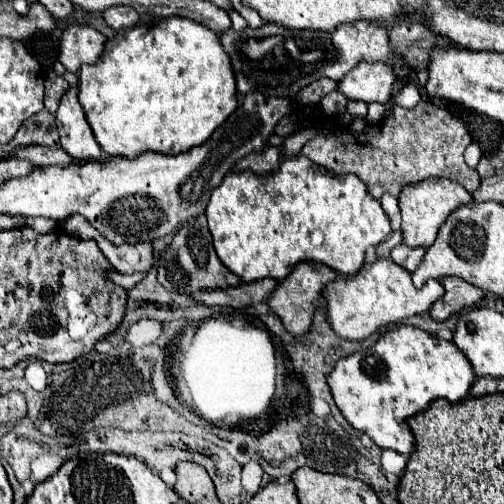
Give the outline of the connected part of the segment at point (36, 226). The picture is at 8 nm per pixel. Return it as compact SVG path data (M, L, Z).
M32 217L27 219L27 227L31 227L38 235L45 234L53 230L57 222L45 217Z

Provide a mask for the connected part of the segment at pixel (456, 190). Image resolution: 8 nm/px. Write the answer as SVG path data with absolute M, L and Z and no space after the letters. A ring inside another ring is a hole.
M427 179L421 181L417 185L405 187L405 191L399 197L399 207L401 207L401 215L403 215L403 239L405 245L409 247L431 247L431 243L437 237L439 227L447 221L447 217L461 205L473 203L473 195L463 189L459 183L447 181L447 179Z

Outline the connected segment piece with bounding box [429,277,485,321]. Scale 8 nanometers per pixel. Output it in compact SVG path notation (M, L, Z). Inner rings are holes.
M447 277L443 279L443 285L445 285L443 299L439 299L439 303L435 303L435 307L431 307L429 311L429 315L435 321L447 321L453 313L459 313L461 309L471 307L485 299L485 293L481 289L473 287L471 283L465 283L463 279Z

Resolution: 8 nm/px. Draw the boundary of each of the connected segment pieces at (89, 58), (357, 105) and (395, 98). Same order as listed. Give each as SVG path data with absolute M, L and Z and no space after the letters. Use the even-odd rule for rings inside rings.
M87 25L67 27L59 43L57 59L69 73L77 73L81 65L95 63L95 59L99 59L103 43L105 37Z
M348 102L346 110L354 120L365 120L368 111L368 105L363 102Z
M407 83L405 87L393 91L391 101L393 101L395 105L405 107L405 109L413 109L413 107L421 101L421 95L419 95L419 89L415 87L415 83Z

